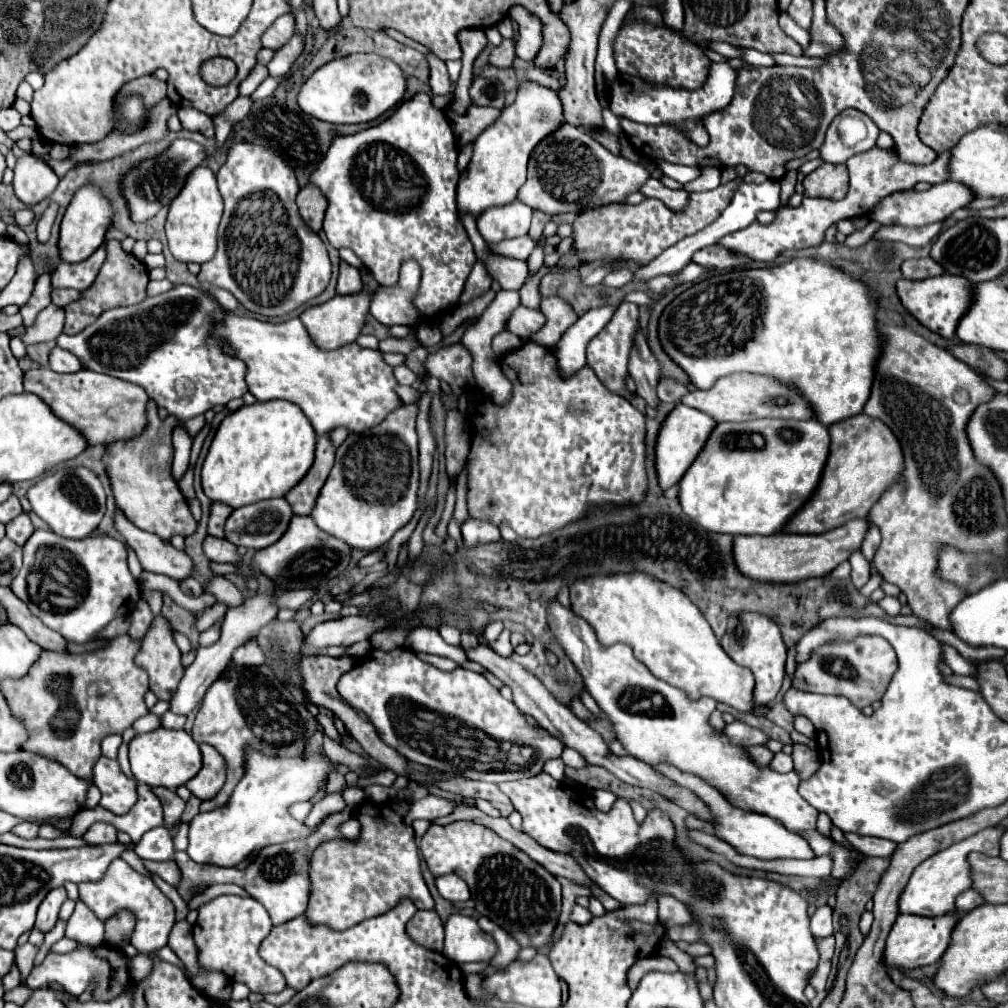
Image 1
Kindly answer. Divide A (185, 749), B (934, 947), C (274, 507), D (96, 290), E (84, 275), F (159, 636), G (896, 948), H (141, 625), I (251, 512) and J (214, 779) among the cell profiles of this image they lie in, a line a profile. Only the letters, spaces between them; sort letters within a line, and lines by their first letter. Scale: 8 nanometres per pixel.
A
B G
C I
D
E
F
H
J

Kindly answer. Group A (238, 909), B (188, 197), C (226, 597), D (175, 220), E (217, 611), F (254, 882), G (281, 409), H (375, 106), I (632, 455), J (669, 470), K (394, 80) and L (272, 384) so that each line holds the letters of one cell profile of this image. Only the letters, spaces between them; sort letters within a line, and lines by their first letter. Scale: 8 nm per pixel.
A
B D
C
E
F
G
H K
I
J
L

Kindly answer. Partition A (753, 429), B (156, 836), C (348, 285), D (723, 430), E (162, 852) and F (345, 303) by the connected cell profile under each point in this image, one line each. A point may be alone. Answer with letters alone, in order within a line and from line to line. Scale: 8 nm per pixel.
A D
B E
C
F

